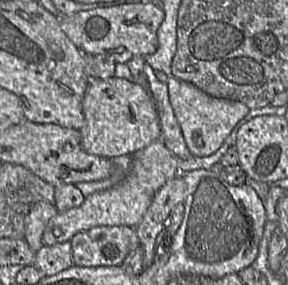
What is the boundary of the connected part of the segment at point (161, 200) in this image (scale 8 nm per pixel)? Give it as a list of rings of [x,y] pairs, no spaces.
[[[178,175],[168,181],[154,196],[142,221],[135,227],[144,252],[143,267],[149,267],[156,257],[156,239],[171,211],[185,200],[185,181]]]

